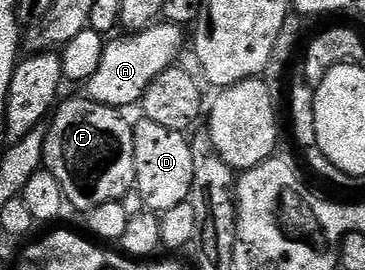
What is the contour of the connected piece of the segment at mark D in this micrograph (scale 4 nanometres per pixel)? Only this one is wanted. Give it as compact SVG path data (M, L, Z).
M142 117L140 121L133 126L137 173L135 194L145 201L144 209L149 212L164 212L175 208L175 204L190 201L195 176L190 139L182 131L163 128L149 118Z

